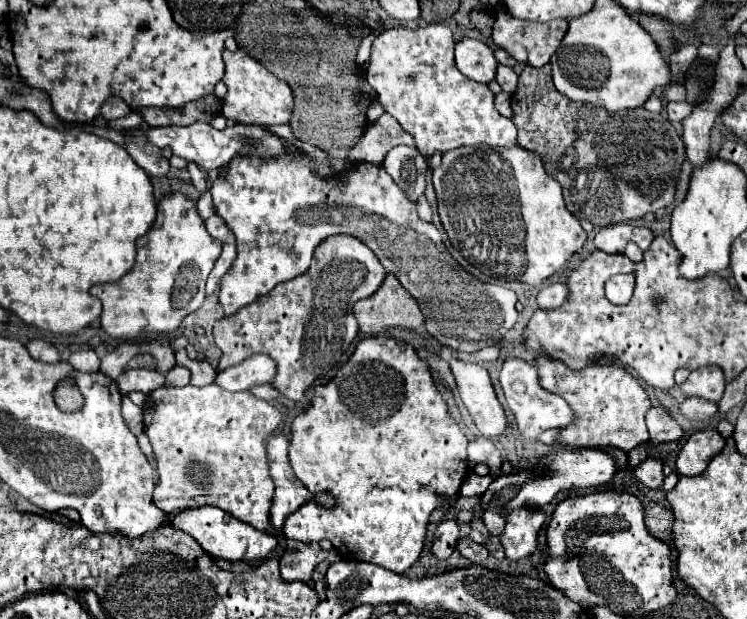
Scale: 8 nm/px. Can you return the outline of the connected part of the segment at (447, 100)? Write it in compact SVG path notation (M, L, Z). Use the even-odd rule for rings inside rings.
M430 24L420 30L410 28L392 28L384 30L372 44L370 66L366 70L368 84L376 90L378 102L382 108L392 114L400 126L416 138L416 148L422 156L432 156L434 150L446 152L458 146L514 146L516 144L516 126L512 120L500 116L494 108L494 94L486 84L478 84L466 78L454 64L454 36L452 30L444 24Z

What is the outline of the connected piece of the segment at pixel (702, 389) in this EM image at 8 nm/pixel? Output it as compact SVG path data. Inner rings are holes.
M704 366L694 370L688 380L680 386L686 396L702 396L706 400L718 402L724 394L724 372L718 366Z

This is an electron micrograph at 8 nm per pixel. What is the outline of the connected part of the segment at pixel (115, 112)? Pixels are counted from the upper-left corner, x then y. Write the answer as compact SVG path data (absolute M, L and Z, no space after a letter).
M116 96L108 98L108 100L102 104L102 108L100 108L100 116L102 116L104 120L122 118L122 116L126 116L126 114L130 114L130 112L132 112L132 110L124 104L124 100L122 100L122 98L116 98Z

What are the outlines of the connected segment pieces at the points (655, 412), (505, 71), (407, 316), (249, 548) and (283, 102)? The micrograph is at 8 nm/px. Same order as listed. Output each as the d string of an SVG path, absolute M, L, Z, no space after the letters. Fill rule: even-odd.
M652 406L646 412L646 424L648 424L650 440L654 444L680 442L684 438L684 430L678 426L678 422L670 416L670 412L664 406Z
M498 64L498 70L496 70L496 82L502 86L502 90L504 90L506 94L514 94L518 76L516 76L516 72L514 72L512 68Z
M386 274L378 292L354 304L354 314L360 332L368 336L378 334L388 326L420 328L424 324L418 302L398 284L398 280L394 280L392 274Z
M202 506L202 508L192 508L180 512L174 520L172 526L190 534L210 556L214 558L224 558L224 560L260 560L266 558L270 550L276 546L276 536L268 532L258 532L250 524L230 516L228 512L216 508L216 506Z
M224 50L222 58L226 64L224 84L228 86L222 114L226 118L236 118L240 124L258 124L258 126L288 124L292 106L294 106L294 96L290 86L284 80L274 78L274 74L270 74L258 60L250 58L242 50L236 50L236 52Z

